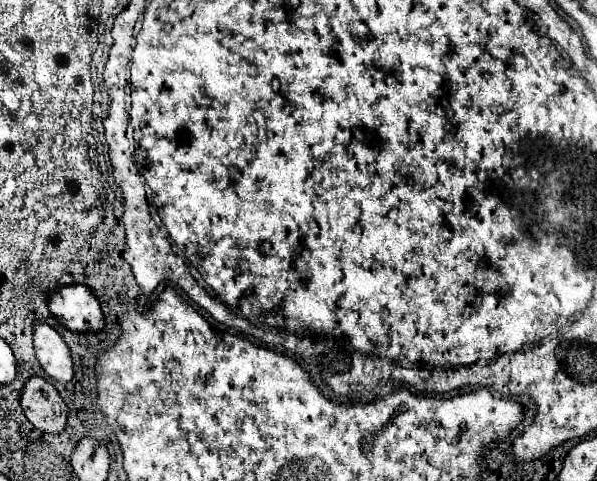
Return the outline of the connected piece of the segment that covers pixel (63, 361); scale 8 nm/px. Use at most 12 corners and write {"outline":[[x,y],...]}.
{"outline":[[35,327],[35,355],[59,383],[73,379],[73,359],[53,327]]}

